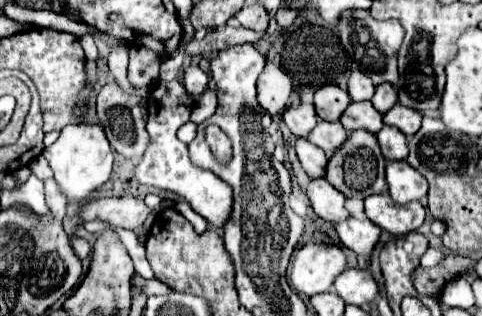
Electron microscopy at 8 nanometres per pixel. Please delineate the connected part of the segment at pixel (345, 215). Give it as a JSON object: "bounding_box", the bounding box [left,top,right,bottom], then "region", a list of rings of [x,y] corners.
{"bounding_box":[308,178,350,224],"region":[[[316,178],[308,184],[308,198],[310,198],[314,212],[326,222],[338,224],[338,222],[344,222],[350,218],[350,212],[344,206],[344,202],[346,202],[344,194],[338,192],[324,178]]]}

